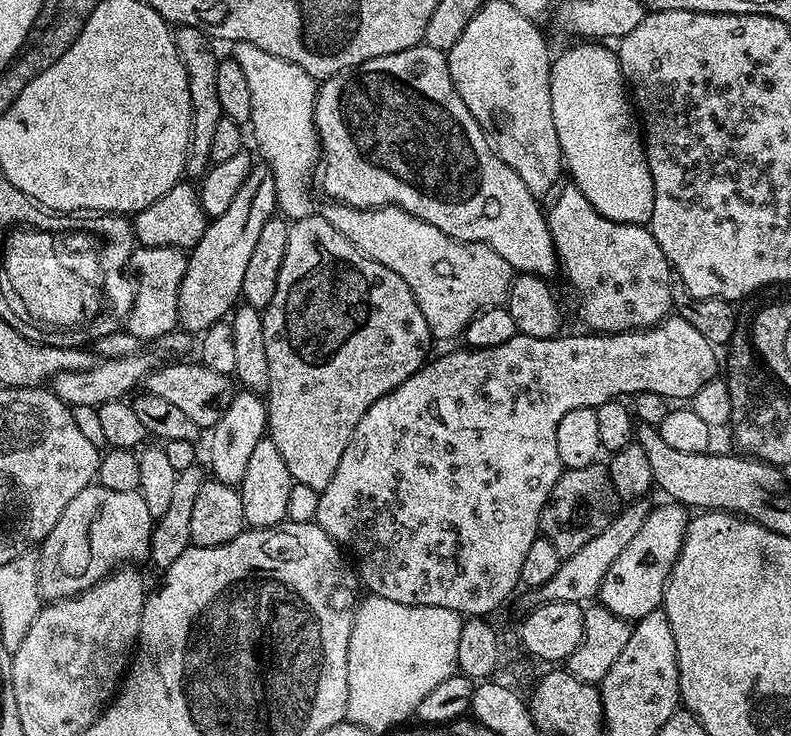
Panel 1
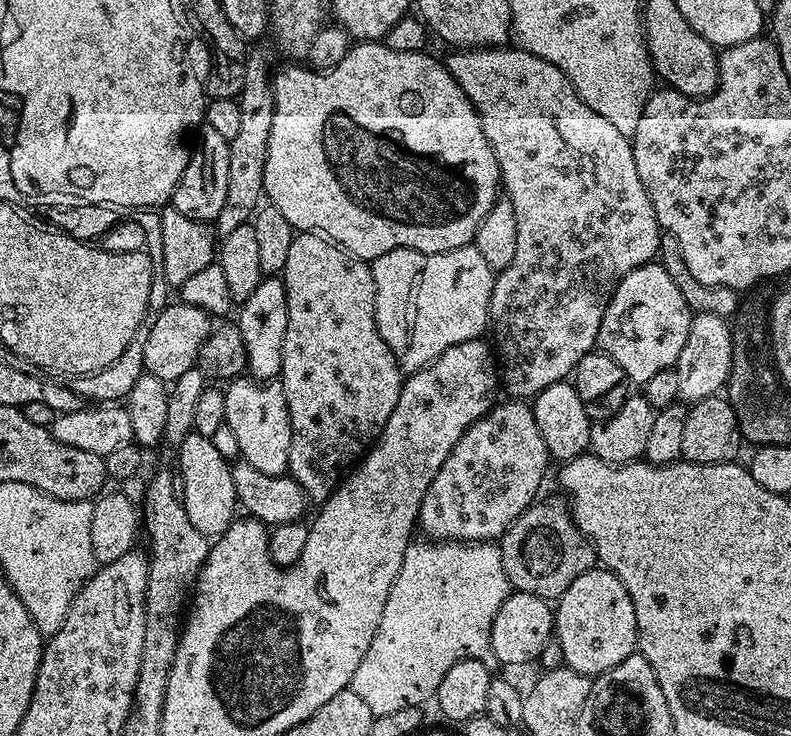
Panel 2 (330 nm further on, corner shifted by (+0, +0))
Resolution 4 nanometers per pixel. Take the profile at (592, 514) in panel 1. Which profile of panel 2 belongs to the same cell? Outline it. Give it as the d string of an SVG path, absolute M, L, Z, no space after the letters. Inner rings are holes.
M556 496L550 497L549 500L537 499L505 530L498 543L502 554L502 566L506 570L509 585L515 591L534 594L549 602L559 600L562 593L570 586L570 582L574 582L574 578L586 574L598 564L592 541L582 534L582 530L578 530L574 522L569 501L559 500Z

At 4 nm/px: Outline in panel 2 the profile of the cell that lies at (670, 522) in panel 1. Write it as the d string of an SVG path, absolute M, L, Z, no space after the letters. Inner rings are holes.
M603 566L591 568L586 574L574 578L570 586L554 604L554 635L562 646L564 664L578 670L583 676L597 677L601 672L610 670L610 666L618 666L622 658L631 656L637 651L636 615L634 602L626 590L626 586Z

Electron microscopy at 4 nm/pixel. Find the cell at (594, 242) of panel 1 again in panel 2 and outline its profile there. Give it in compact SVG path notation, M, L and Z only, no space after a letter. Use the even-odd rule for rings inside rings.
M497 46L495 48L466 48L449 51L446 67L448 73L456 79L458 86L470 98L478 118L482 122L482 130L494 150L494 158L498 158L500 167L500 183L503 195L514 206L514 219L518 222L518 247L514 259L506 270L495 273L488 307L488 328L490 340L498 357L498 380L512 398L534 398L546 386L567 381L576 371L578 362L597 347L600 338L602 318L612 300L612 293L634 270L643 264L651 264L657 259L660 250L662 229L656 221L654 206L650 202L650 194L646 194L646 186L642 186L642 178L638 178L638 166L634 166L634 150L632 141L618 131L602 114L594 114L586 102L574 90L572 83L550 62L538 58L533 52L526 52L519 46Z

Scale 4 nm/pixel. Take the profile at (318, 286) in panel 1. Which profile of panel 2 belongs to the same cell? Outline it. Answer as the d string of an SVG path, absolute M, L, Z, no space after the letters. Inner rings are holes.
M300 232L293 235L290 242L290 254L286 257L286 266L282 273L282 279L286 286L286 338L282 346L282 366L279 379L284 386L286 394L286 406L290 414L290 426L292 427L292 441L290 442L290 462L288 472L293 480L302 486L305 497L309 501L323 502L336 490L337 484L344 479L346 473L367 453L380 438L380 431L386 426L390 414L398 406L400 386L402 383L402 369L400 363L394 358L390 346L382 338L382 334L376 325L376 287L372 277L371 267L365 261L358 259L351 252L344 251L338 244L333 244L327 236L321 236L315 232Z

